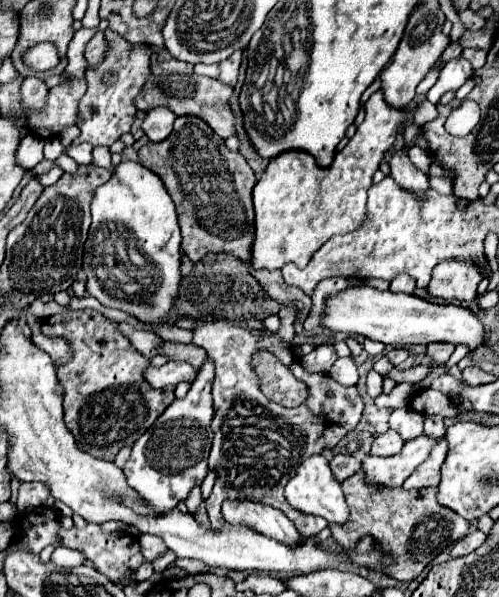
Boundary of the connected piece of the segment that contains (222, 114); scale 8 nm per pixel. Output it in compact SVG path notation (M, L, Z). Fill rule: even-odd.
M153 53L151 57L151 77L137 97L137 109L149 111L153 107L167 107L175 115L195 115L209 123L209 127L223 139L237 135L235 133L235 113L231 111L229 99L233 95L233 89L217 79L195 75L193 65L185 61L177 61L171 53Z

